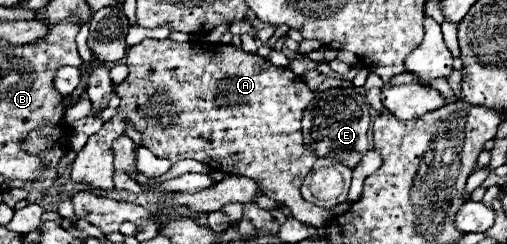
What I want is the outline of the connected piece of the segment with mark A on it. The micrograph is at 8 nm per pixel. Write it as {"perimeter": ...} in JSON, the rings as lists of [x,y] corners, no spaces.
{"perimeter":[[[147,38],[131,46],[125,64],[129,66],[129,76],[123,84],[115,88],[115,92],[121,96],[119,114],[105,122],[103,128],[93,134],[83,146],[83,150],[77,154],[71,166],[73,182],[87,184],[91,190],[113,190],[111,142],[123,134],[125,124],[133,124],[143,134],[143,146],[149,148],[157,158],[167,158],[173,164],[185,158],[193,158],[207,164],[211,170],[247,176],[255,180],[263,194],[267,194],[271,200],[283,202],[291,210],[291,216],[301,224],[321,228],[333,218],[329,210],[303,200],[299,192],[303,178],[311,172],[317,160],[317,156],[313,156],[313,150],[305,148],[301,134],[303,112],[311,104],[315,94],[289,68],[277,68],[267,58],[247,54],[233,44],[207,44],[193,40],[173,42],[171,38]]]}

